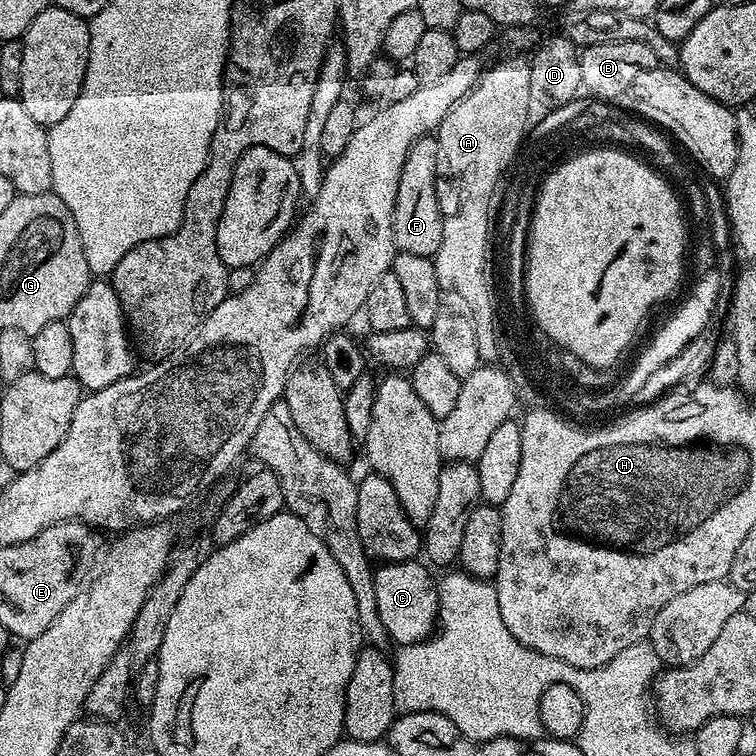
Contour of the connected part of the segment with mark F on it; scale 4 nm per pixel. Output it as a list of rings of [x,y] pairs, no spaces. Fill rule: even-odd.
[[[429,134],[422,137],[413,146],[410,154],[406,154],[406,160],[402,166],[402,178],[398,178],[398,194],[392,215],[392,241],[401,252],[435,257],[438,246],[442,246],[442,226],[444,225],[445,213],[440,212],[440,196],[436,193],[436,160],[438,164],[439,150],[439,139],[435,135]]]

